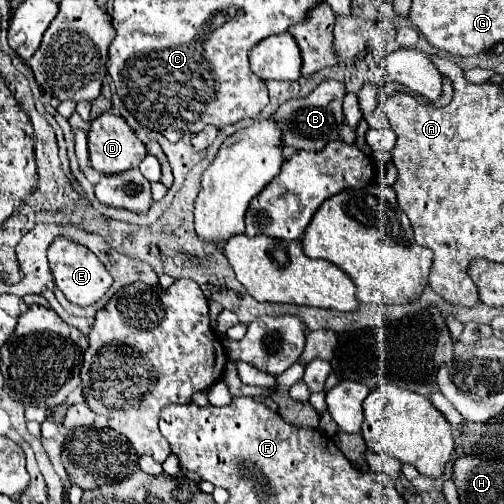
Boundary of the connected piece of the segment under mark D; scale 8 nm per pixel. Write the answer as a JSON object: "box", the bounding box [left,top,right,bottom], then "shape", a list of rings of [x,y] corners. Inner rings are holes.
{"box":[87,112,147,174],"shape":[[[105,112],[91,122],[87,140],[89,140],[91,166],[101,174],[115,174],[115,172],[125,172],[125,170],[137,168],[141,164],[143,156],[147,154],[145,144],[135,136],[135,132],[129,128],[125,118],[119,114],[111,114],[111,112]]]}

